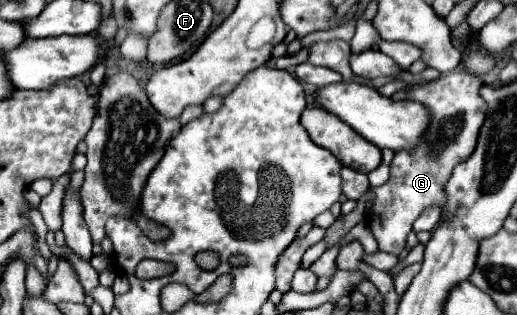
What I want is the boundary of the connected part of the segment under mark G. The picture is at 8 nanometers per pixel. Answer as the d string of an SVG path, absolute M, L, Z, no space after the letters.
M448 72L446 76L440 76L438 80L424 86L414 86L408 92L408 98L428 106L432 112L432 122L416 152L396 152L390 164L390 180L380 188L372 188L376 200L372 214L368 216L368 226L382 252L400 254L405 248L414 220L426 208L442 208L446 204L444 184L448 182L448 176L452 176L454 166L474 152L480 128L484 124L486 104L478 94L480 86L482 80L478 76L472 76L468 72Z

